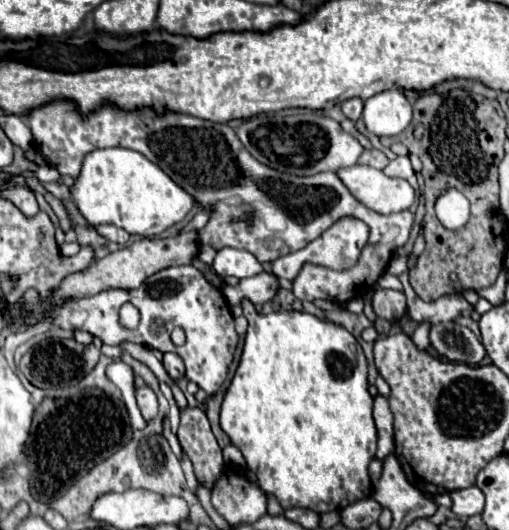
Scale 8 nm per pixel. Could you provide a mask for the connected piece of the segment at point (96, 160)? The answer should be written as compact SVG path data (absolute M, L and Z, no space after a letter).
M102 148L84 156L82 170L70 186L70 196L88 224L114 224L128 234L152 238L180 222L194 206L194 200L156 164L128 148Z

